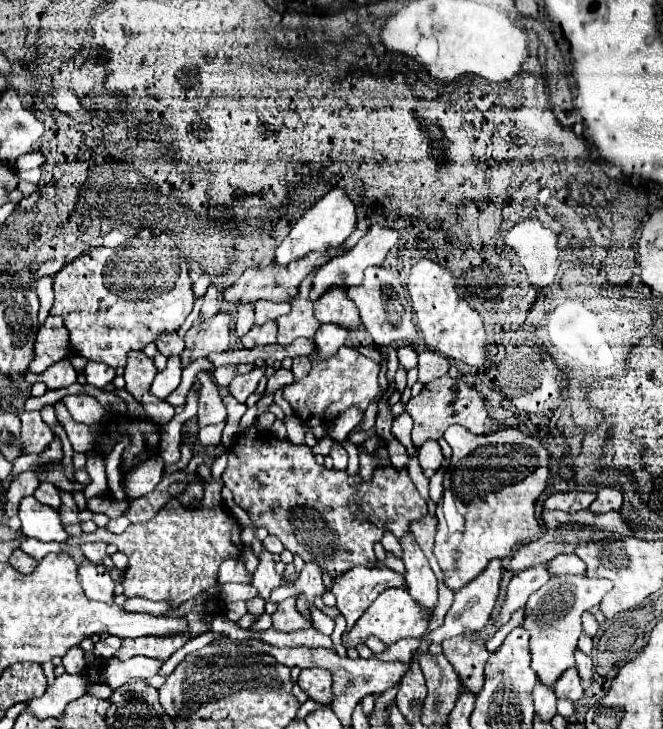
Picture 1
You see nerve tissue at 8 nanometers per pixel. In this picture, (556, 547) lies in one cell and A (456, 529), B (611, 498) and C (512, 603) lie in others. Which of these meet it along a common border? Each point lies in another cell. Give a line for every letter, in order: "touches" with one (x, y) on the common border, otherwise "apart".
A: touches (532, 539)
B: touches (602, 513)
C: touches (530, 567)

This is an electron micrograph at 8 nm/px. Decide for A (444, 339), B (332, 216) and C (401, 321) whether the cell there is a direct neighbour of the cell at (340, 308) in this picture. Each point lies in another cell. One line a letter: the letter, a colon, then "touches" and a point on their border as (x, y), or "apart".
A: apart
B: apart
C: touches (355, 305)

